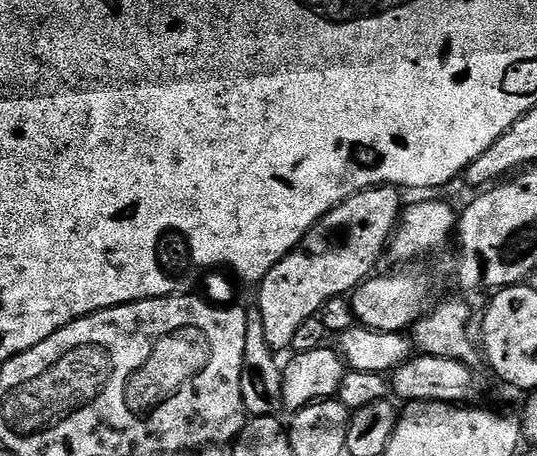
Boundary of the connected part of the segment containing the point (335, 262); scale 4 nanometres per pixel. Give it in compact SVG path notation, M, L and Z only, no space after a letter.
M379 185L377 189L361 189L347 201L342 201L332 211L322 216L304 235L304 239L289 255L280 259L272 271L257 286L256 302L264 321L264 338L268 347L273 351L290 349L292 338L297 329L308 319L318 316L318 312L333 297L346 297L354 292L367 277L375 272L378 260L384 257L394 235L394 228L398 226L398 218L404 208L403 194L397 188Z

